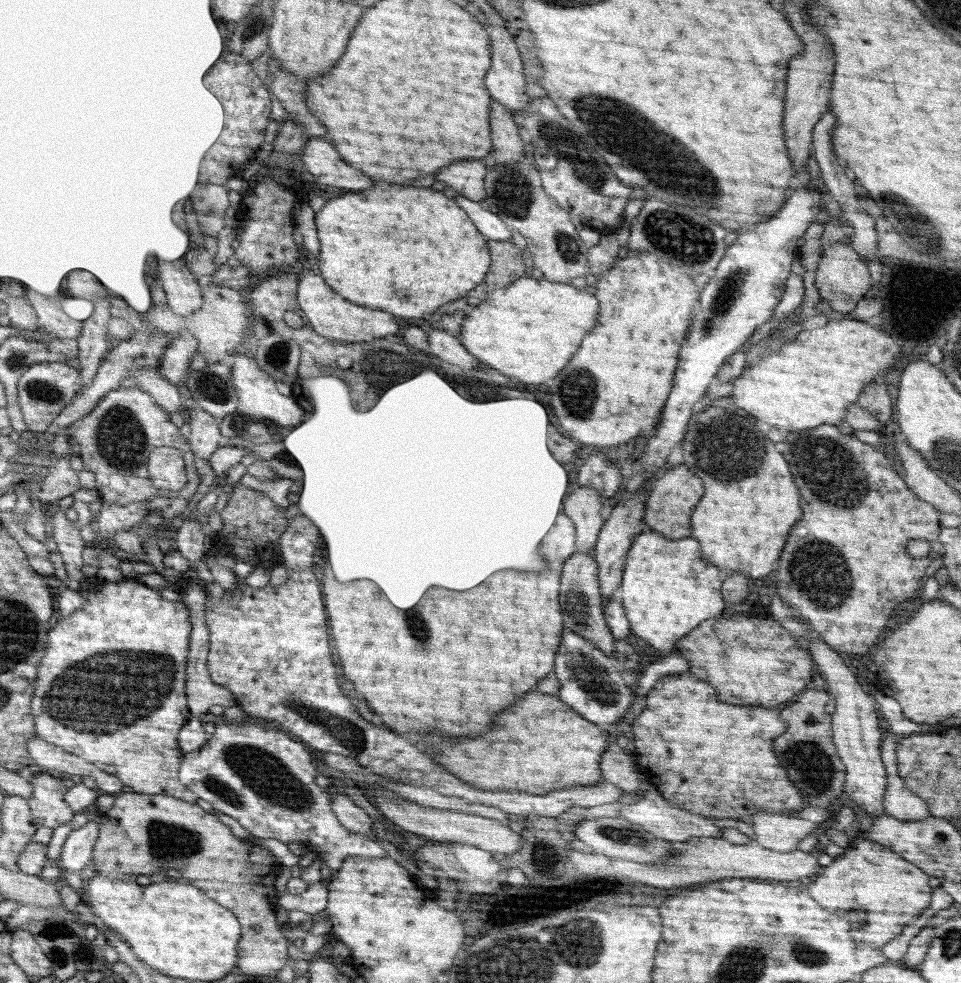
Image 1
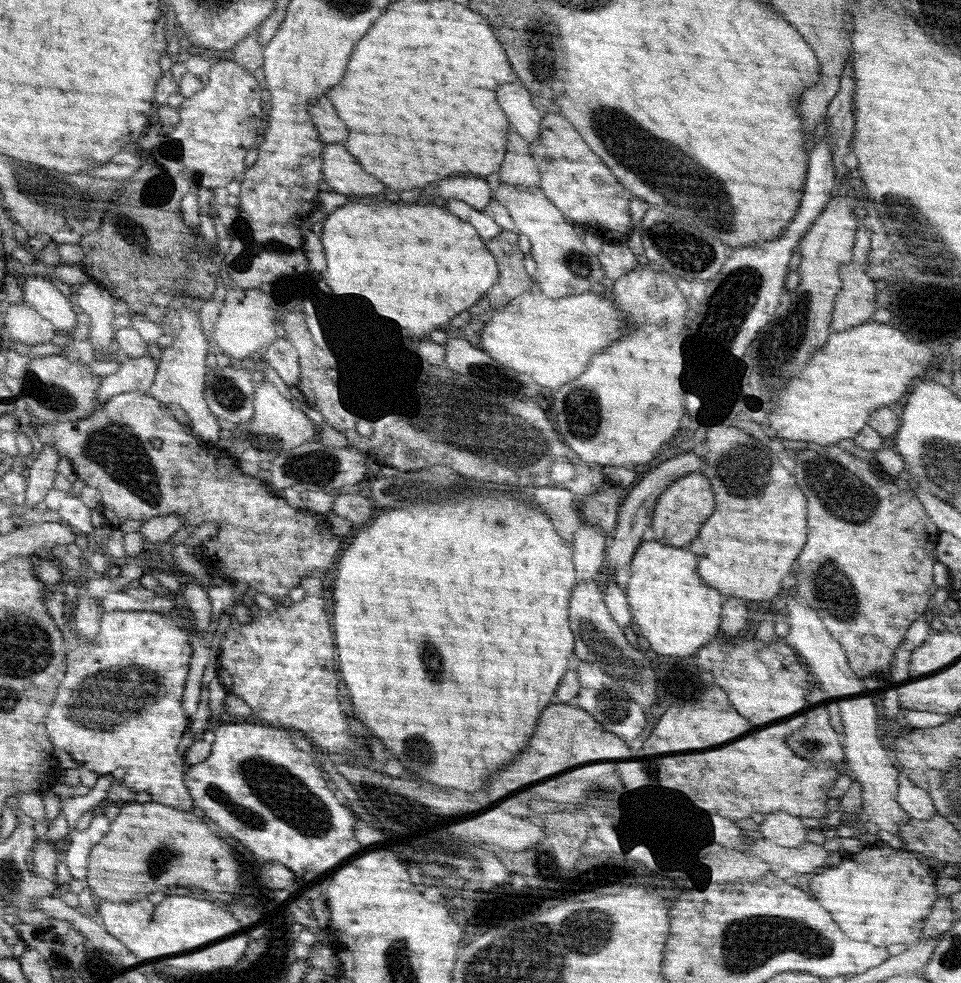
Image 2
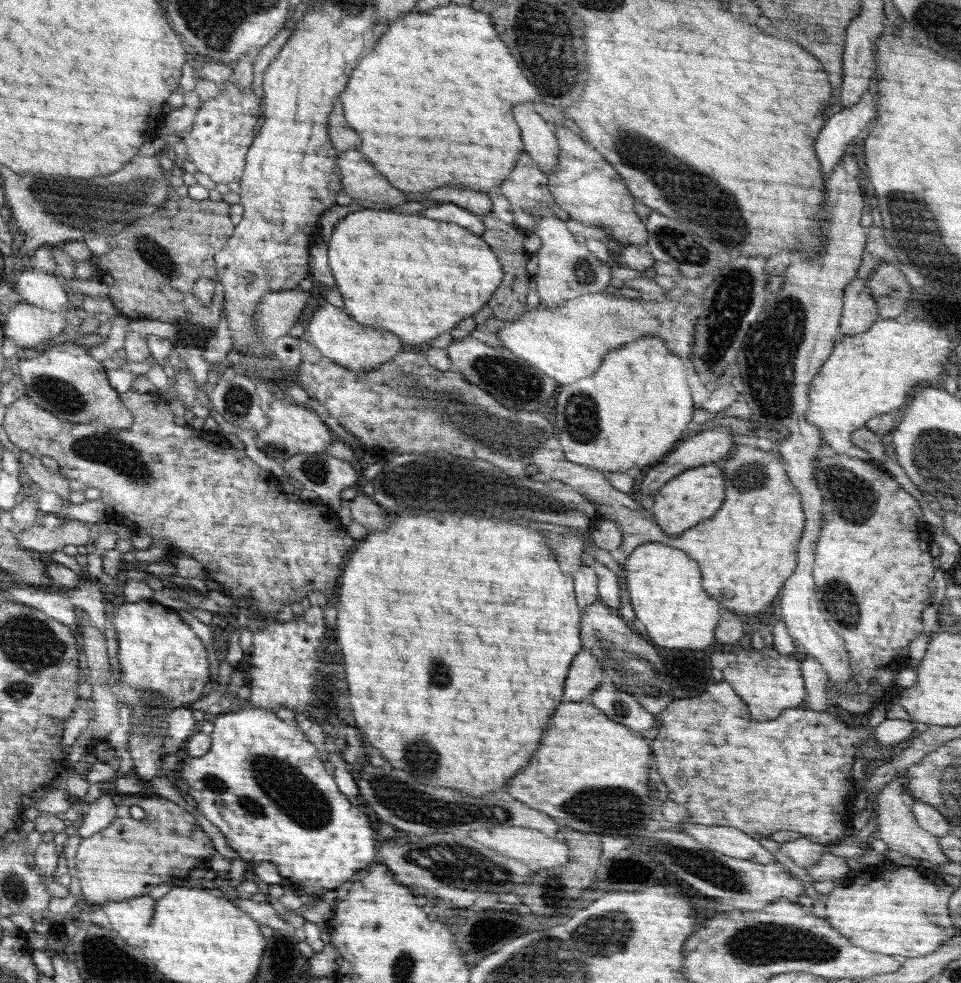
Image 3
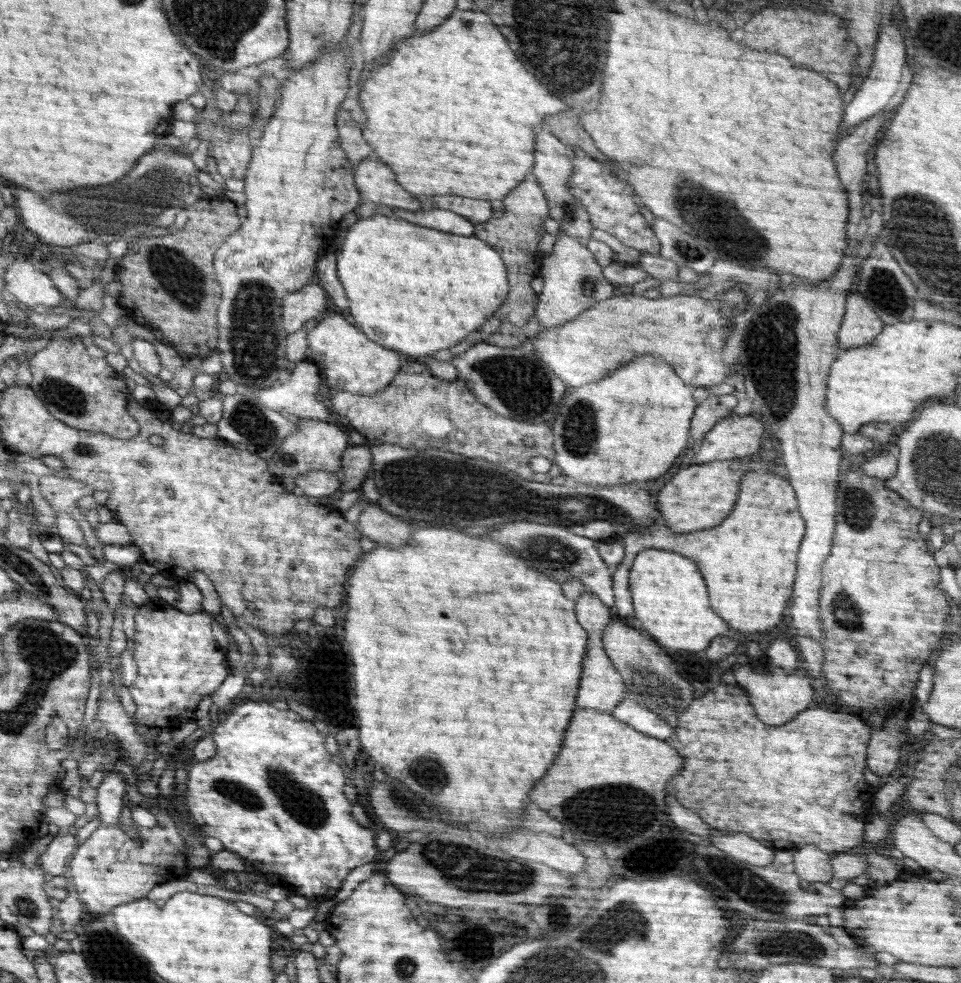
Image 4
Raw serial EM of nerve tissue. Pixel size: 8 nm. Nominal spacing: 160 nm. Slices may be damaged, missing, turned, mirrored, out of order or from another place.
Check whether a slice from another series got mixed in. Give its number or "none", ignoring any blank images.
none

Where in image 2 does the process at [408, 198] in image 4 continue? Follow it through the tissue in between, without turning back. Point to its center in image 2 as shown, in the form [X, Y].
[344, 172]

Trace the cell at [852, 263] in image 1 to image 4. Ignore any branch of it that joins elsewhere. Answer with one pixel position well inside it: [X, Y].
[861, 327]

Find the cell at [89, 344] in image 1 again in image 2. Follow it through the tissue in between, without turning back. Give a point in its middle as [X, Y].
[99, 305]

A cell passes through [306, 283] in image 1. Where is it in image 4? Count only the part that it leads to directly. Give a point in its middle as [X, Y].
[351, 364]

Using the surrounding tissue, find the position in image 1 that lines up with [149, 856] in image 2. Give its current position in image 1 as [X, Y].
[146, 847]

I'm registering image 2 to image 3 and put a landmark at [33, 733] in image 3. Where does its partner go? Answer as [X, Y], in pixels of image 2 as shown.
[36, 741]

